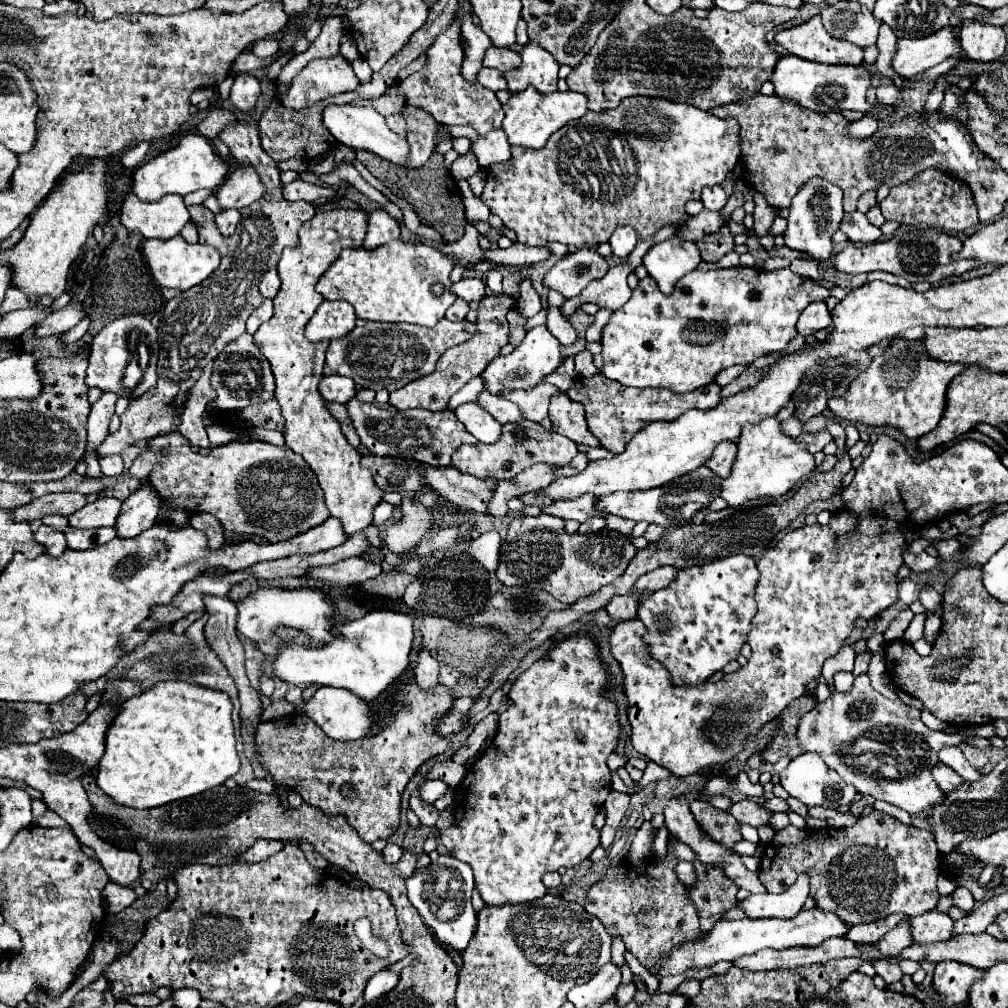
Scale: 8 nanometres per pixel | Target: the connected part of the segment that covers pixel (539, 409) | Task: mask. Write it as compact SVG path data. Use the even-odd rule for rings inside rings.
M539 384L531 390L505 390L505 394L501 394L501 398L511 400L513 404L517 404L521 408L521 414L527 420L541 422L547 416L549 398L557 392L559 390L551 384Z

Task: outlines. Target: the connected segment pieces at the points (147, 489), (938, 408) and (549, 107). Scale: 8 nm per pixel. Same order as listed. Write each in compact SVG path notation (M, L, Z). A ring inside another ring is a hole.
M145 482L139 490L135 490L123 504L121 514L117 518L117 536L133 538L143 530L151 528L157 522L157 512L161 508L161 494Z
M897 338L883 354L871 360L865 374L855 378L841 398L831 396L827 408L833 416L849 422L895 426L901 428L907 438L919 438L931 432L941 420L941 414L945 412L945 390L949 388L949 382L965 368L965 364L951 364L931 358L921 340Z
M529 86L523 92L511 94L509 102L503 104L505 110L505 120L503 120L503 130L513 146L523 146L523 148L543 148L553 132L557 132L561 126L569 124L571 120L581 118L589 108L589 100L585 100L585 94L579 92L553 92L553 94L541 94L533 86Z

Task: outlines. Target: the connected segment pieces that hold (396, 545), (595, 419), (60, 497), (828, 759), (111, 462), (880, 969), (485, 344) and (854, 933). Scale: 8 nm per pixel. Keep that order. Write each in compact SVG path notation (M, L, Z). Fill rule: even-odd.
M405 498L401 504L401 518L397 522L389 522L385 530L381 530L381 542L385 548L391 548L397 554L405 554L415 548L419 538L437 522L433 512L425 510L421 504L415 504L411 498Z
M595 374L591 378L579 376L573 382L573 386L567 390L567 394L571 400L577 400L585 406L589 432L599 440L599 444L613 454L621 454L625 450L625 444L633 438L633 434L637 434L639 430L643 430L647 424L655 420L675 420L689 408L701 408L701 410L715 408L721 400L719 390L721 386L717 382L691 390L689 394L673 394L661 388L637 390L637 388L621 386L619 382L613 382L603 374Z
M63 492L63 494L47 494L41 496L25 506L19 506L11 510L11 516L15 522L29 522L35 518L45 518L51 514L63 514L71 516L77 510L85 506L85 496L83 494L73 494L73 492Z
M857 676L849 694L831 692L825 702L817 702L815 710L801 716L801 722L797 726L797 744L805 752L817 752L823 762L833 768L847 784L853 784L859 794L869 794L875 800L895 804L909 814L927 814L945 796L931 778L931 766L939 760L937 752L941 750L941 746L961 744L961 740L959 732L949 736L945 732L929 730L921 720L911 720L907 716L907 710L879 694L871 686L871 680L867 676ZM881 768L889 768L889 776L883 776Z
M103 456L103 458L99 458L99 464L101 464L101 472L105 476L119 476L123 472L121 456Z
M875 960L873 962L873 968L875 968L875 972L887 982L887 984L891 984L891 982L899 982L901 978L903 978L903 972L901 972L901 968L895 964L895 962L887 962L887 960Z
M489 294L481 300L479 304L479 318L477 318L477 334L467 340L465 344L453 346L449 350L445 350L445 354L439 358L437 362L437 370L425 378L419 378L417 382L409 382L409 386L403 386L397 392L391 392L389 396L389 404L397 410L409 410L409 408L427 408L427 410L445 410L449 398L461 388L465 386L471 378L475 378L477 374L481 374L481 370L485 370L487 362L491 362L495 356L499 356L501 346L507 344L507 336L509 336L509 326L505 320L507 310L515 304L515 300L507 294L495 296Z
M891 914L889 918L883 918L877 922L859 924L847 932L847 938L851 938L857 944L873 944L873 942L881 940L889 930L893 930L893 926L899 926L901 920L905 920L903 914Z

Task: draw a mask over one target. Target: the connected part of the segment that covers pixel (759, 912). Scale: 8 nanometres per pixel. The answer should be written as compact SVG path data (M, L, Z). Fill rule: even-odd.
M799 874L797 882L783 894L751 894L737 902L747 918L793 918L809 896L809 874Z

